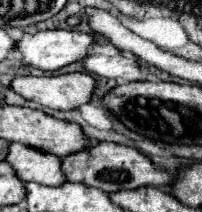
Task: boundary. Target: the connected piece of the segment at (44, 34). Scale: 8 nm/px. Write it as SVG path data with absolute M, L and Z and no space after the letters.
M40 30L36 34L24 32L16 42L16 52L22 54L22 62L40 70L58 70L66 64L80 62L88 54L88 46L94 44L94 34L72 30Z

